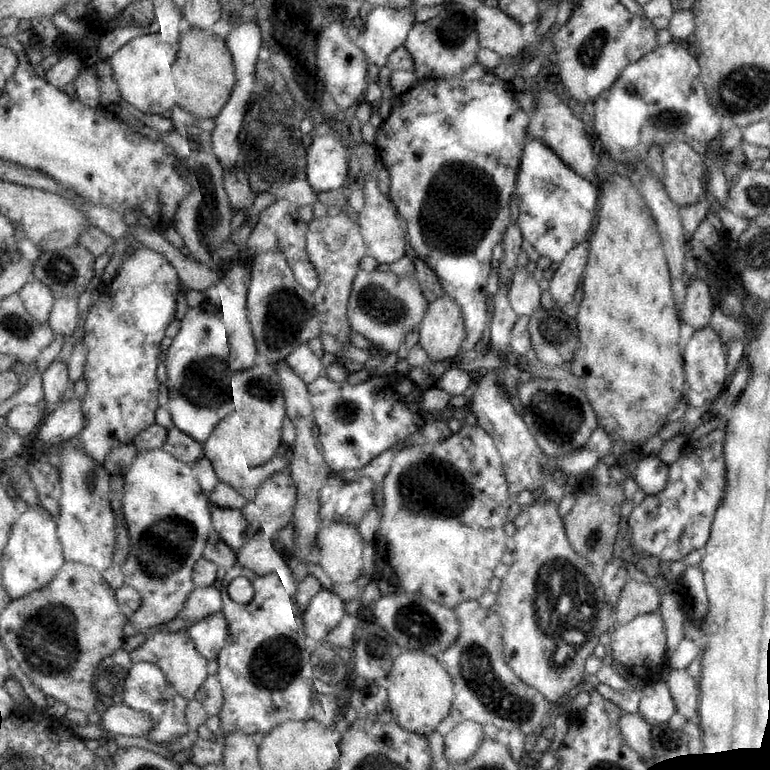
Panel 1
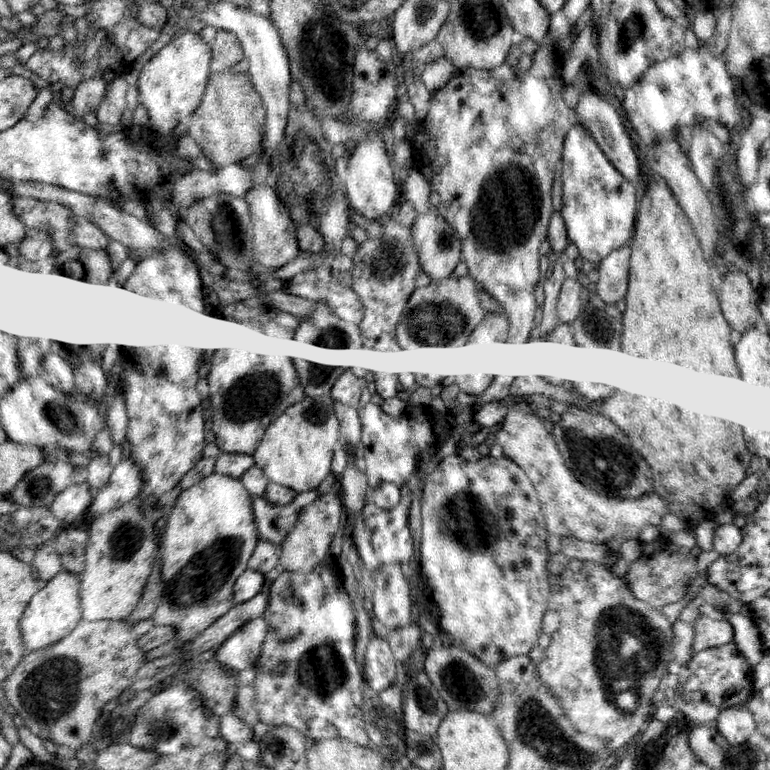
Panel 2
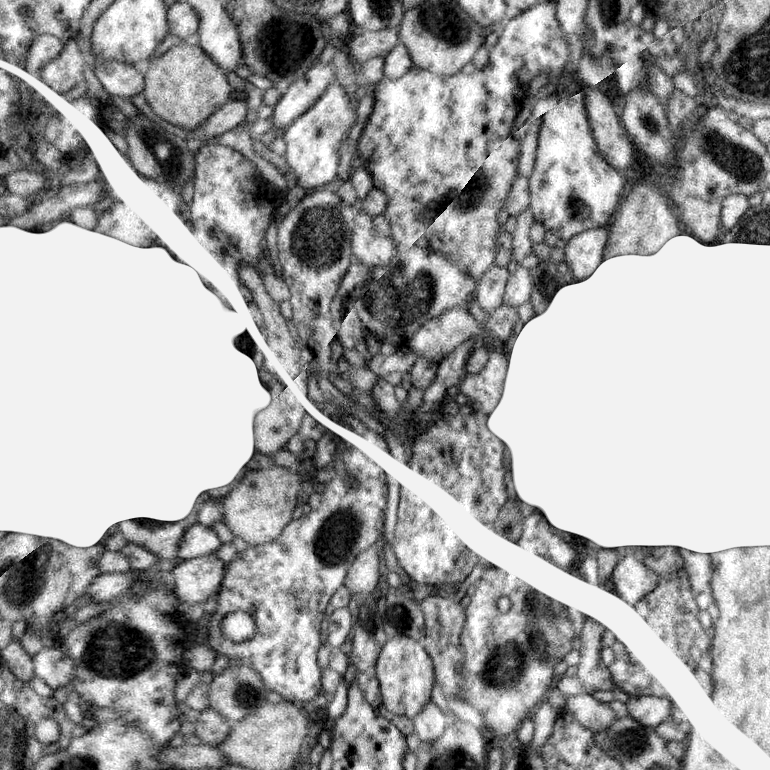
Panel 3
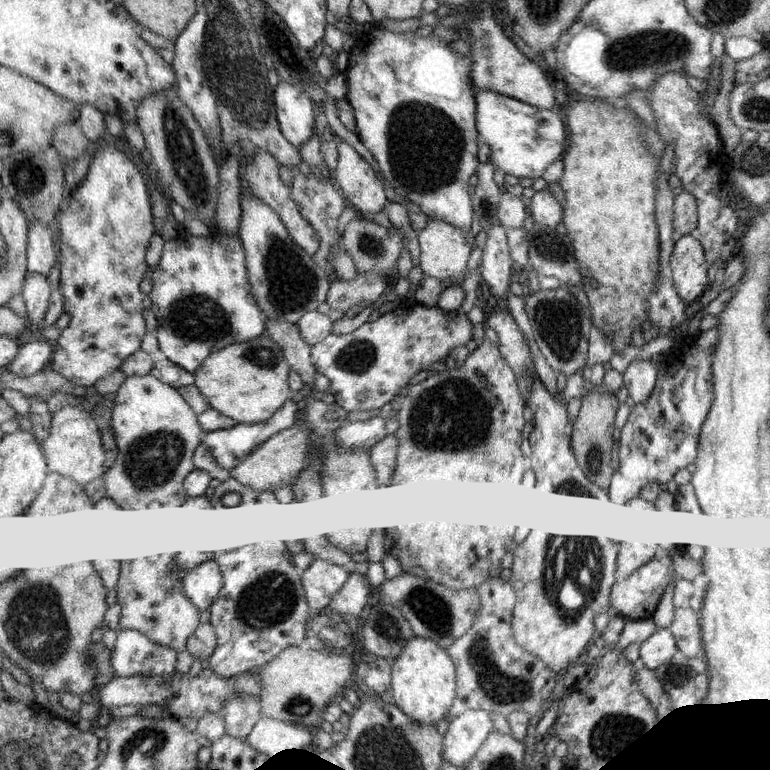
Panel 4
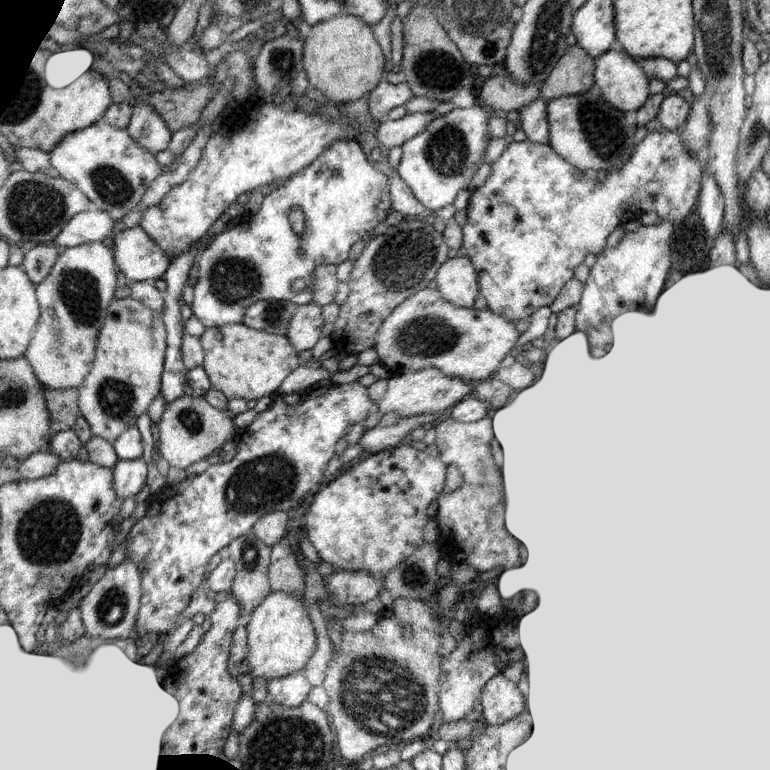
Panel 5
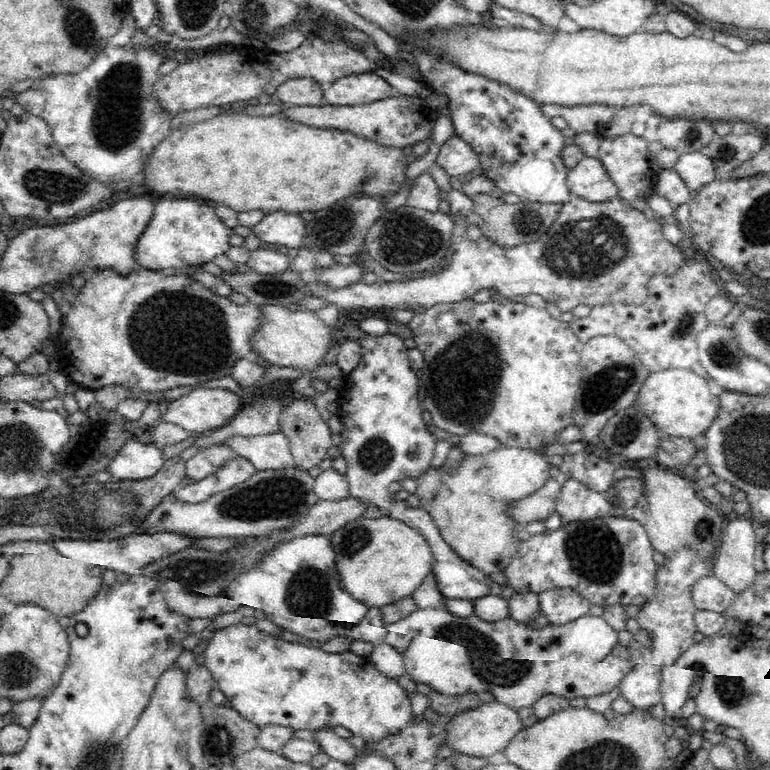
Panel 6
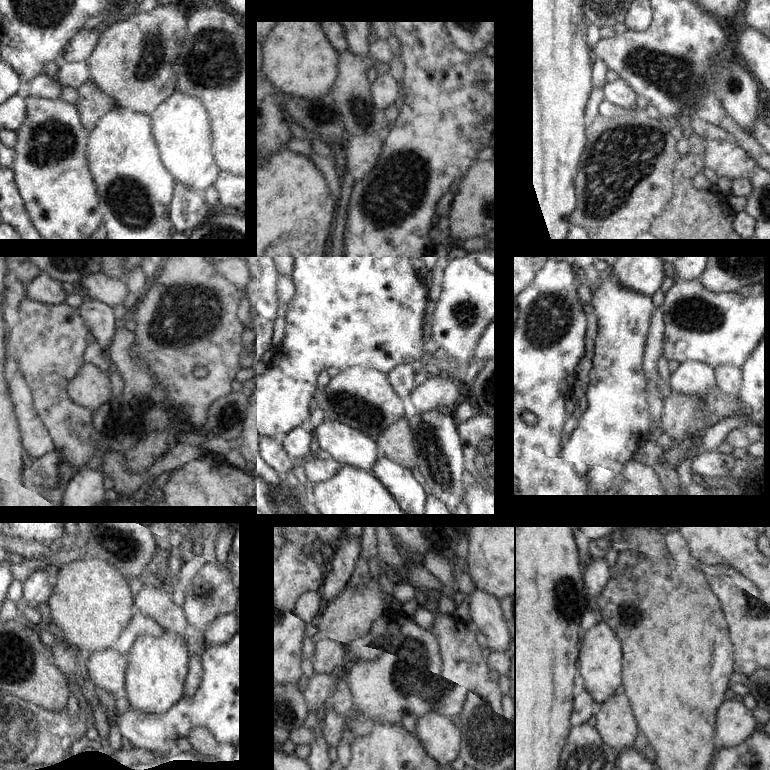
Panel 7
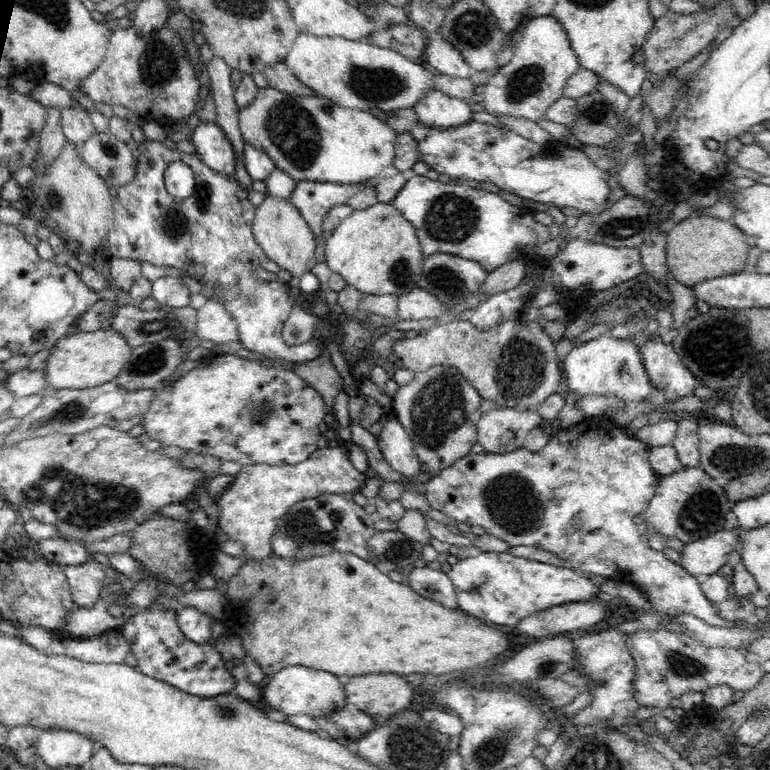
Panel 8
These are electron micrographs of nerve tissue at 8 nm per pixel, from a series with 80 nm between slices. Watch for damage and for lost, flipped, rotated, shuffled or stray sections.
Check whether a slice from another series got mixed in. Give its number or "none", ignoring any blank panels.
none

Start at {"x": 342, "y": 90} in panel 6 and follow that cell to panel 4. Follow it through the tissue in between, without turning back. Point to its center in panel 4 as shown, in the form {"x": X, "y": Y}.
{"x": 687, "y": 266}

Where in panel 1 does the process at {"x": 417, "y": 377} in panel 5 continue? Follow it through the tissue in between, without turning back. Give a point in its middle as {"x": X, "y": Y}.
{"x": 443, "y": 333}

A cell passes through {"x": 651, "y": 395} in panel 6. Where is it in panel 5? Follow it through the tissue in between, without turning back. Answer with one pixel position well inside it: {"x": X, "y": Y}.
{"x": 282, "y": 632}

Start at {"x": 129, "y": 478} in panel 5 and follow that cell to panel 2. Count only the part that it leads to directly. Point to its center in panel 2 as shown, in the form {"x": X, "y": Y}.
{"x": 243, "y": 649}

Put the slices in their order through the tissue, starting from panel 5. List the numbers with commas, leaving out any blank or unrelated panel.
5, 7, 3, 8, 2, 1, 4, 6

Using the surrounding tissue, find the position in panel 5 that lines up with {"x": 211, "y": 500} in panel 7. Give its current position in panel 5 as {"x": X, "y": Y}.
{"x": 483, "y": 512}

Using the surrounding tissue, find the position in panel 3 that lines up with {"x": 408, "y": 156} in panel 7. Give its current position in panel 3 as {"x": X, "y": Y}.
{"x": 328, "y": 559}

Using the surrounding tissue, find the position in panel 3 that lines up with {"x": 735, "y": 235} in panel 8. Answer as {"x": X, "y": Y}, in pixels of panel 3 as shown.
{"x": 157, "y": 60}

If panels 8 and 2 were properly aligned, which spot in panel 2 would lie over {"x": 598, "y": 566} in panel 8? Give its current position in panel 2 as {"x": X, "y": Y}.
{"x": 556, "y": 112}

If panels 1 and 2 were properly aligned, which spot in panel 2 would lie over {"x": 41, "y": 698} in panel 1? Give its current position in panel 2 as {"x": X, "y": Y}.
{"x": 45, "y": 751}

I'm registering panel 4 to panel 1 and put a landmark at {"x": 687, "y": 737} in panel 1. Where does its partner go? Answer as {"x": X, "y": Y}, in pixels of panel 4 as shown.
{"x": 688, "y": 672}

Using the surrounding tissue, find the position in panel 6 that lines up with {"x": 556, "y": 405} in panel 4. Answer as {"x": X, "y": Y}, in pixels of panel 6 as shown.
{"x": 472, "y": 261}

